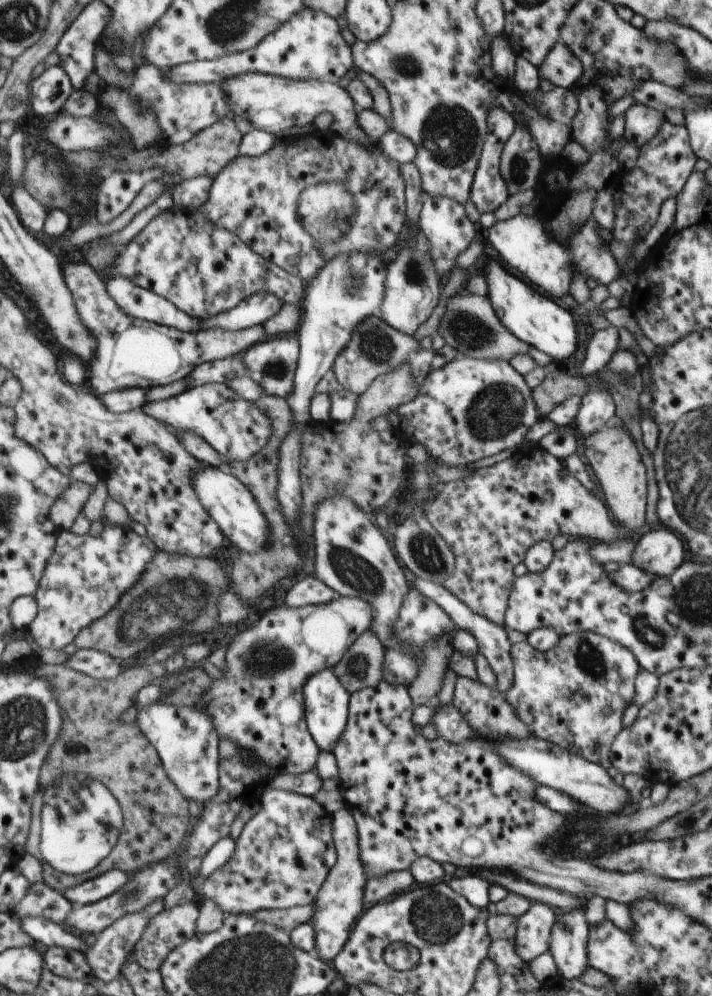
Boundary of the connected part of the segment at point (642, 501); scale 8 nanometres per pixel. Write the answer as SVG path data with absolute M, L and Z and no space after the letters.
M604 428L581 441L581 455L590 464L605 493L614 518L626 528L640 528L646 520L646 466L631 434L624 428Z

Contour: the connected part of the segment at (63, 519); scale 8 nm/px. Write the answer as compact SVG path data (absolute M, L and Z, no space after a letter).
M73 479L73 487L62 494L51 510L52 522L61 529L70 530L91 492L92 488L89 484Z

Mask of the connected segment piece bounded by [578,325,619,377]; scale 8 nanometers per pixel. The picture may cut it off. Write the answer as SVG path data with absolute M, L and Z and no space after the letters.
M615 326L592 334L586 348L586 358L578 368L583 377L590 377L606 367L619 346L619 330Z

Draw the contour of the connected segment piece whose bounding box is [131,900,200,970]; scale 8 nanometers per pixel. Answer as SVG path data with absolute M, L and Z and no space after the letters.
M192 900L159 912L150 919L141 939L135 944L132 958L145 969L158 969L174 948L196 934L199 909L198 903Z

